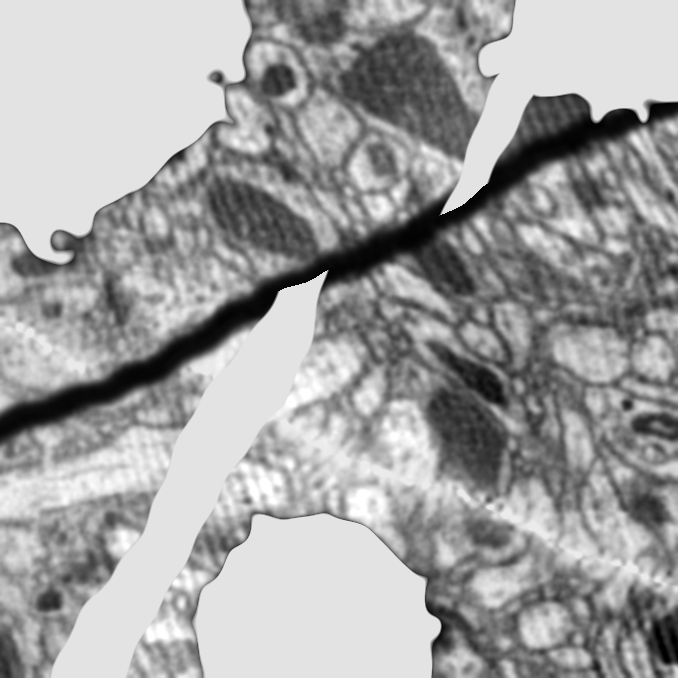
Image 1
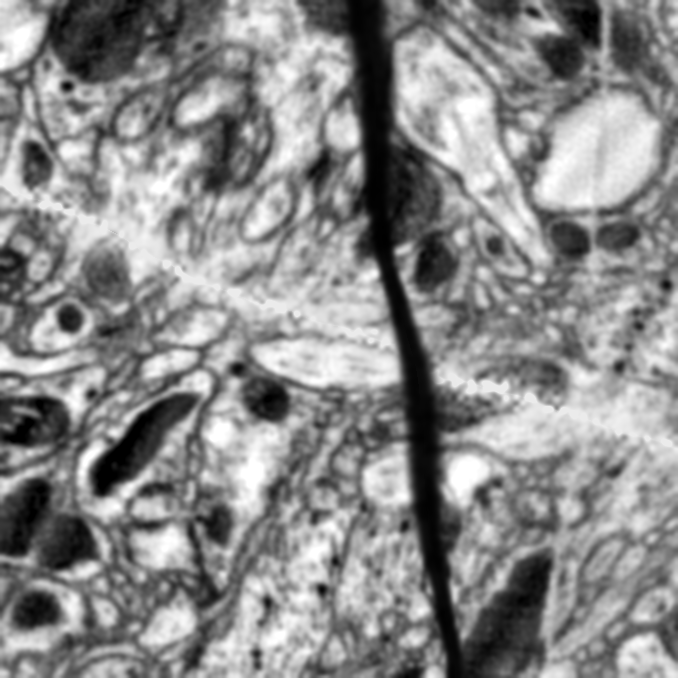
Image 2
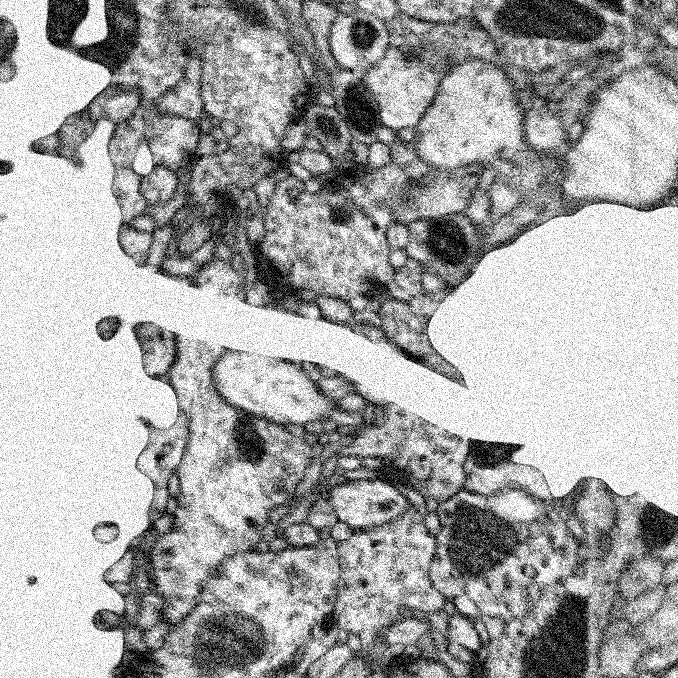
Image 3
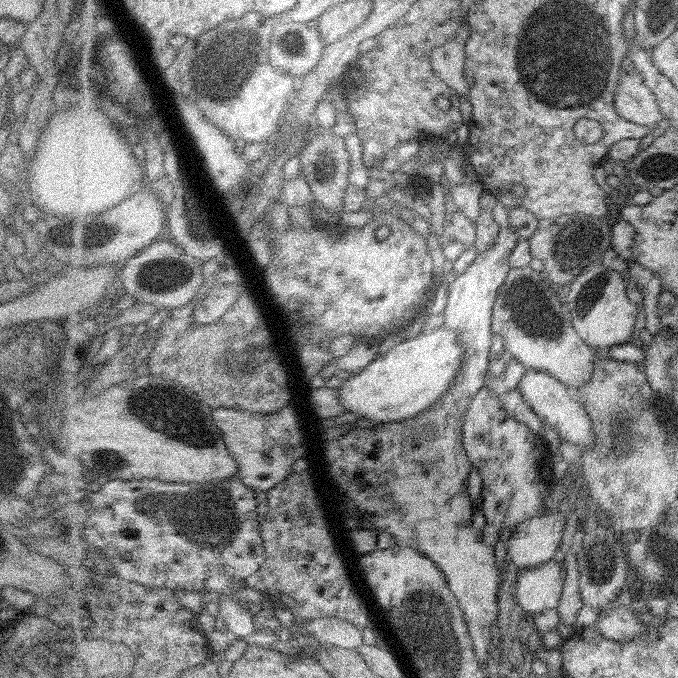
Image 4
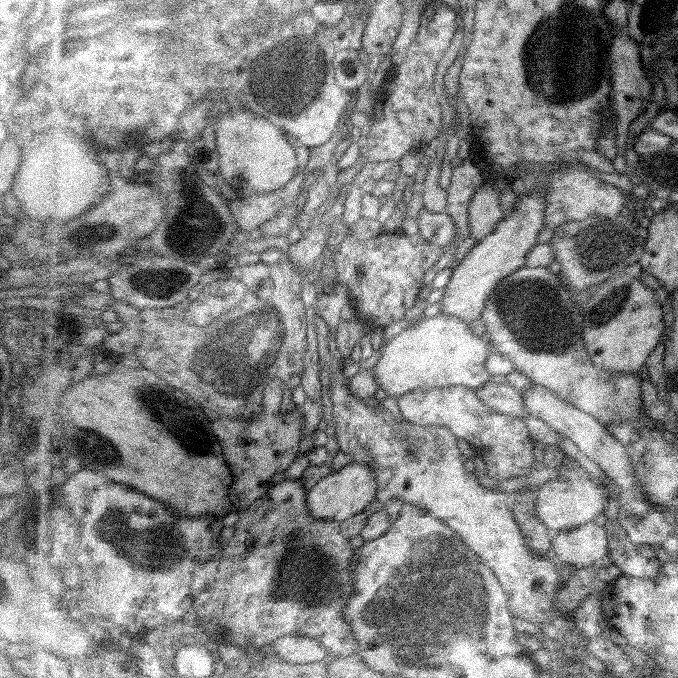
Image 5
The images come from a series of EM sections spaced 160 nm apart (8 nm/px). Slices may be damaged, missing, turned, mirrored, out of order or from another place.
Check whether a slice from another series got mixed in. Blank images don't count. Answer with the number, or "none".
none

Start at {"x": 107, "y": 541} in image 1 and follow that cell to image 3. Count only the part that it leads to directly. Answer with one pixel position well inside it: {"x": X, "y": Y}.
{"x": 460, "y": 631}

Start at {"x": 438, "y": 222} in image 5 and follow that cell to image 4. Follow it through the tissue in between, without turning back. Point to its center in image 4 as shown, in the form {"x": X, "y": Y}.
{"x": 460, "y": 236}

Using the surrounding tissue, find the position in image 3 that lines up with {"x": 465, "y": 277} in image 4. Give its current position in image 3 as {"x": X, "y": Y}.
{"x": 220, "y": 255}

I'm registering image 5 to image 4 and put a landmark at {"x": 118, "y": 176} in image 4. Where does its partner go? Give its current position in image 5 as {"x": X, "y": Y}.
{"x": 96, "y": 181}

